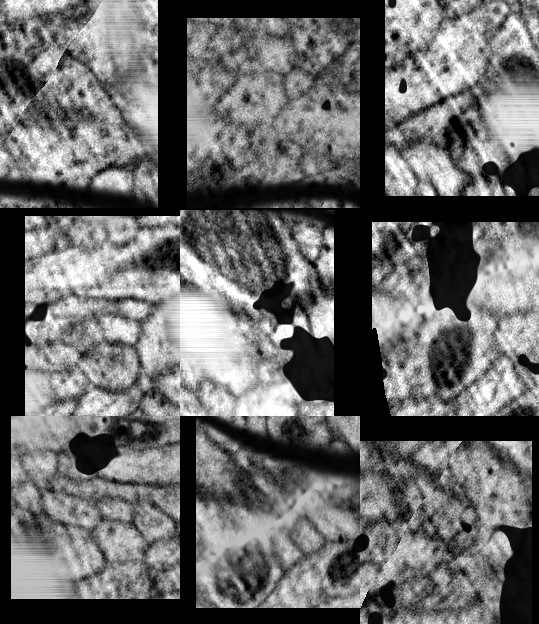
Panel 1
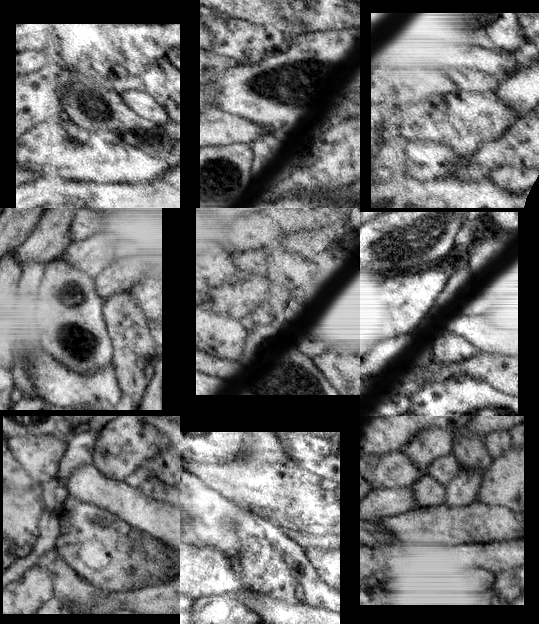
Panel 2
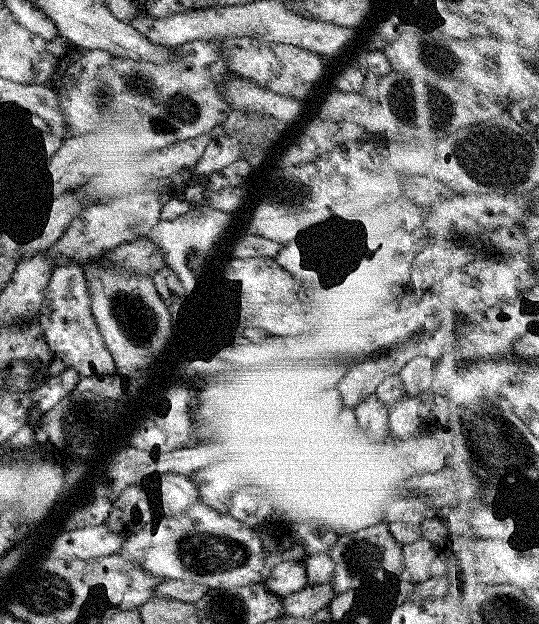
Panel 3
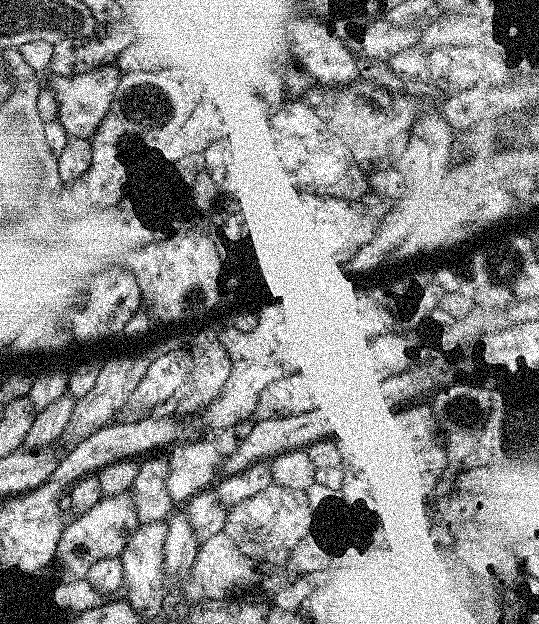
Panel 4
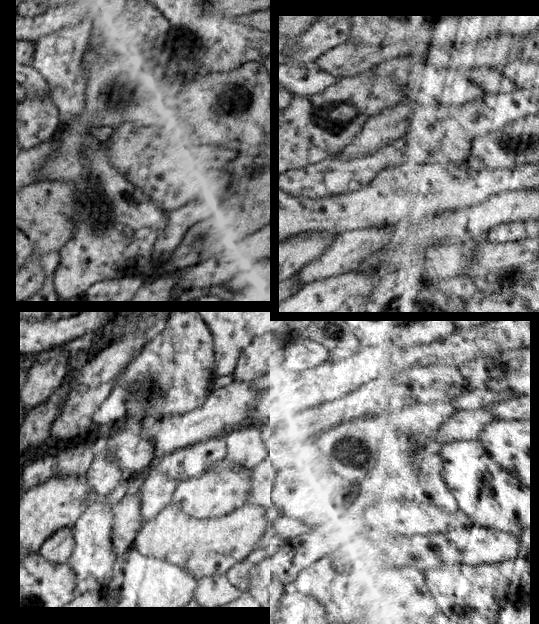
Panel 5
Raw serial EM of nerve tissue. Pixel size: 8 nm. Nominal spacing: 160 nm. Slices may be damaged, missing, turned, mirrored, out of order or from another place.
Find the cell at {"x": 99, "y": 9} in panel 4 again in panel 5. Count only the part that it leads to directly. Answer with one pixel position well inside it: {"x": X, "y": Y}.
{"x": 226, "y": 42}

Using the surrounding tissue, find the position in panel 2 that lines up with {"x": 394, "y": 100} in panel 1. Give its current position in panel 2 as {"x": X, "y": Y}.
{"x": 178, "y": 581}

